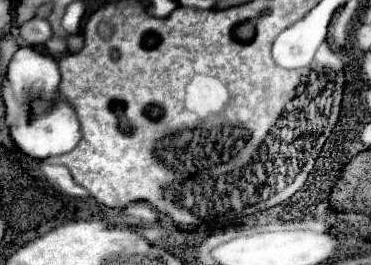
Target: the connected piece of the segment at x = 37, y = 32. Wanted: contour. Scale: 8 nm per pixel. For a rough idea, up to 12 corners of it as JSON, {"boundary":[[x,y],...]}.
{"boundary":[[45,19],[21,25],[19,35],[31,45],[43,45],[53,37]]}

